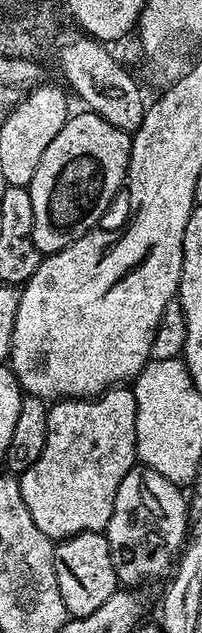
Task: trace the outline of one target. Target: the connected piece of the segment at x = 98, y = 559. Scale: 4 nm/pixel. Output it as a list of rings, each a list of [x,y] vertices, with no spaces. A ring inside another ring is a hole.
[[[80,532],[77,536],[59,541],[54,547],[54,574],[58,574],[58,590],[62,594],[62,602],[66,602],[69,617],[94,614],[94,610],[98,610],[98,606],[102,606],[102,602],[118,590],[114,562],[104,532]]]

